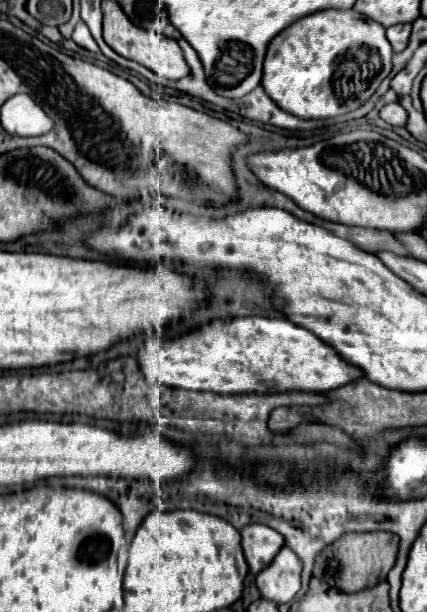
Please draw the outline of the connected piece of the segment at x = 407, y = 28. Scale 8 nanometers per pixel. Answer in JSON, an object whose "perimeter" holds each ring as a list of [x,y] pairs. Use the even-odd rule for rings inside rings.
{"perimeter":[[[393,25],[387,29],[387,39],[393,45],[393,51],[403,51],[411,35],[411,25]]]}

